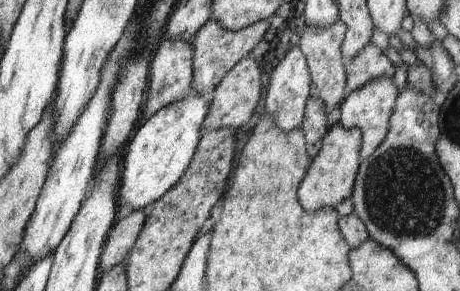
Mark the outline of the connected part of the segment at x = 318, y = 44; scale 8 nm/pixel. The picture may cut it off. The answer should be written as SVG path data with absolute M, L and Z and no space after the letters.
M341 20L328 26L307 26L300 35L299 49L305 56L310 78L310 95L323 100L326 113L331 112L337 103L348 94L346 91L346 77L341 44L345 35L346 25Z

